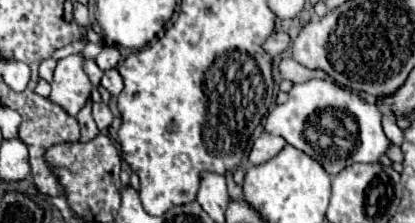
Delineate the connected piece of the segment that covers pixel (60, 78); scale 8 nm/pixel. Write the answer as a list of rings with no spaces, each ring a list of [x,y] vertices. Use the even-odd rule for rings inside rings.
[[[68,55],[60,59],[54,69],[52,93],[48,99],[58,107],[62,107],[68,115],[76,115],[76,111],[80,111],[80,103],[88,99],[90,91],[92,91],[92,85],[88,75],[84,73],[82,57]]]

